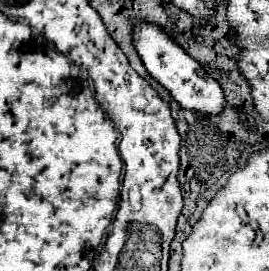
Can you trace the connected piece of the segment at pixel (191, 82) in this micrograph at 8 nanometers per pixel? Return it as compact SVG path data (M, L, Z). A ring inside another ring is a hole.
M135 20L135 32L133 32L133 42L135 48L147 68L147 72L171 94L171 98L185 110L191 112L201 112L201 114L213 114L219 116L223 114L227 102L225 102L225 94L221 84L211 78L193 58L189 58L189 54L177 46L159 26L155 24L147 24L141 20Z

